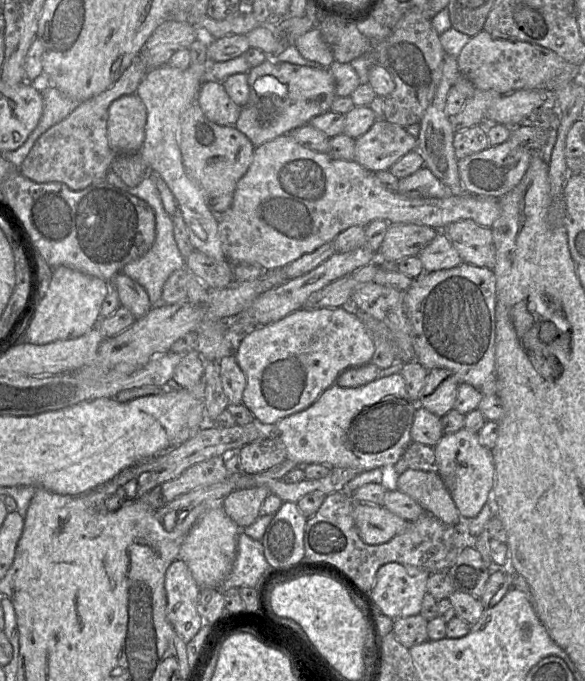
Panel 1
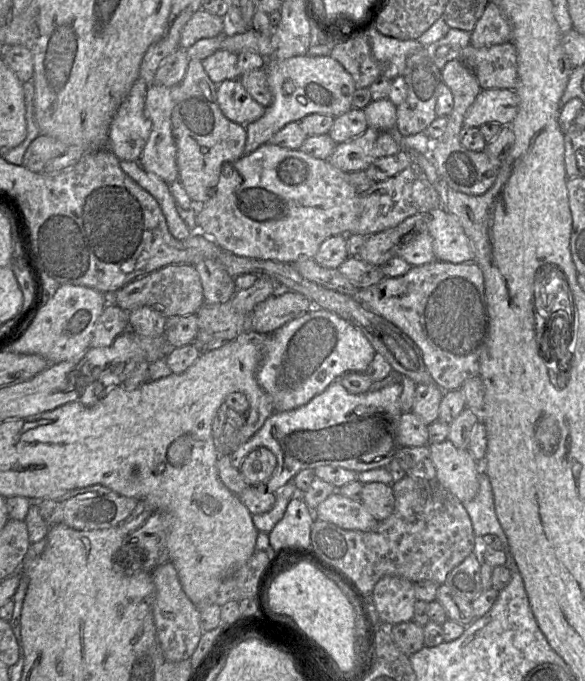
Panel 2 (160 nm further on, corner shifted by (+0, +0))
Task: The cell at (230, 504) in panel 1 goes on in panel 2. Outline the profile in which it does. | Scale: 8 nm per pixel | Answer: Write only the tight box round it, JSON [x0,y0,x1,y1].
[230,380,402,493]

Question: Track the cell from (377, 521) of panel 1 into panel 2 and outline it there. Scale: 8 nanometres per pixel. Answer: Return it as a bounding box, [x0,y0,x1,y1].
[313,490,378,531]

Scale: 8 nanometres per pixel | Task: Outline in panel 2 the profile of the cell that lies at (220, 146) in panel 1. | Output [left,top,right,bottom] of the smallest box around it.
[172,59,247,205]

